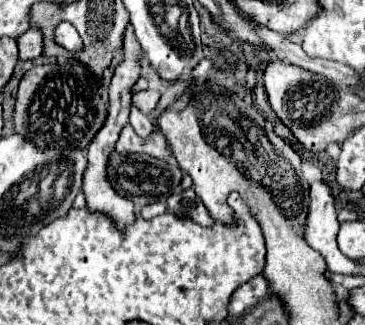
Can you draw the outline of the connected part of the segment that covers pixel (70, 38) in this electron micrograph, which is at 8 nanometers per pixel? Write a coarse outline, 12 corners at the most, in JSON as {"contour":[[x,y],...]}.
{"contour":[[60,23],[56,41],[70,51],[82,49],[82,41],[70,23]]}

